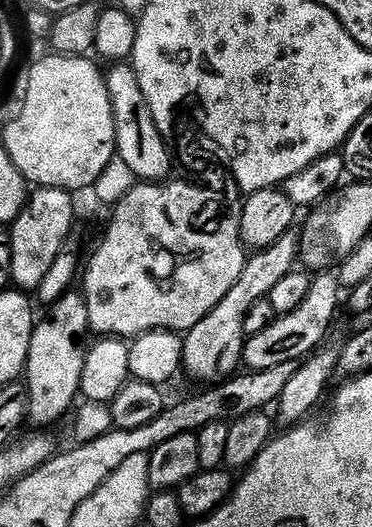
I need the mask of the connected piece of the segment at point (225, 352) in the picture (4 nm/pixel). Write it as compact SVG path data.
M287 232L265 250L259 250L253 256L247 257L242 265L240 276L236 276L232 288L228 288L228 292L220 296L218 303L205 316L196 320L196 324L192 324L192 328L185 331L182 338L181 369L183 371L187 370L192 377L199 378L202 384L206 384L211 380L225 379L239 369L244 341L242 333L244 316L258 298L269 295L272 284L276 284L280 276L284 276L292 269L296 262L297 252L298 235L294 232Z

